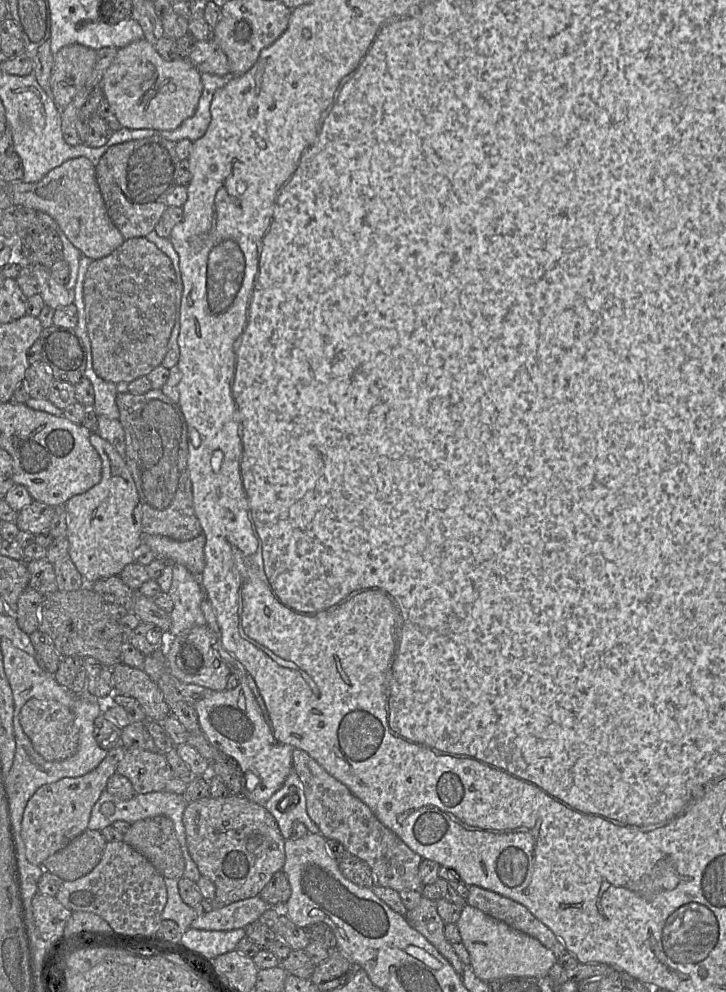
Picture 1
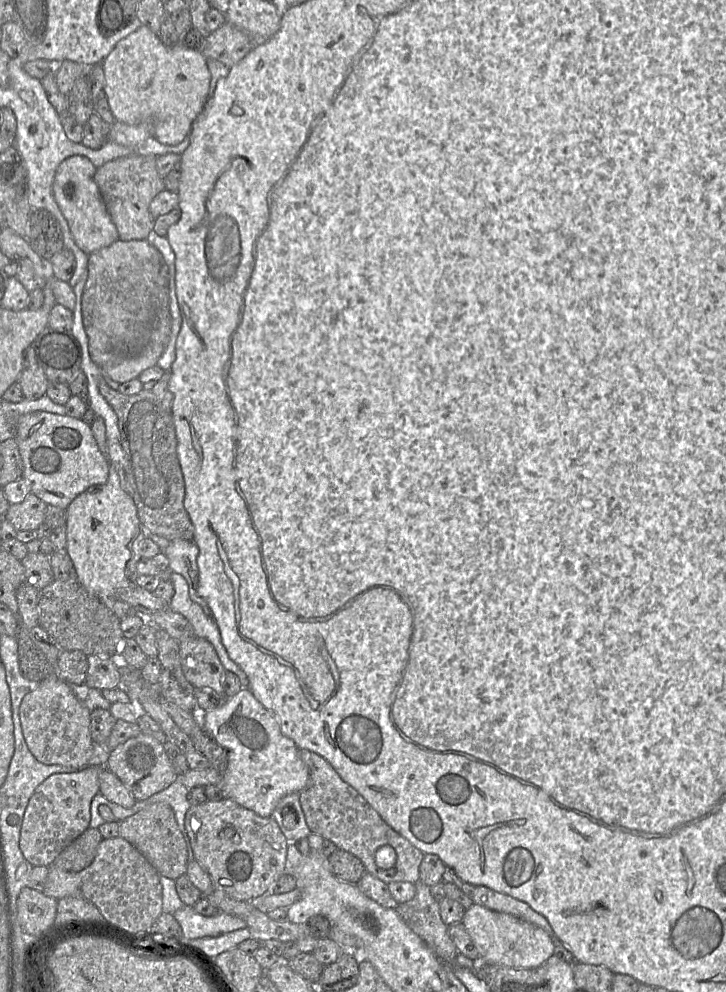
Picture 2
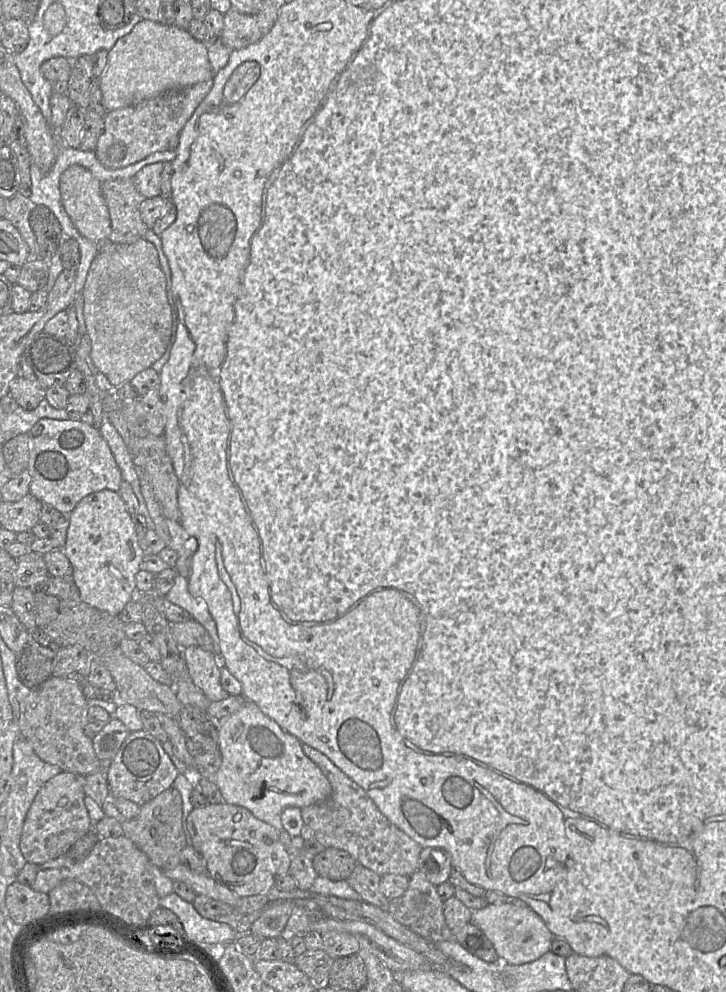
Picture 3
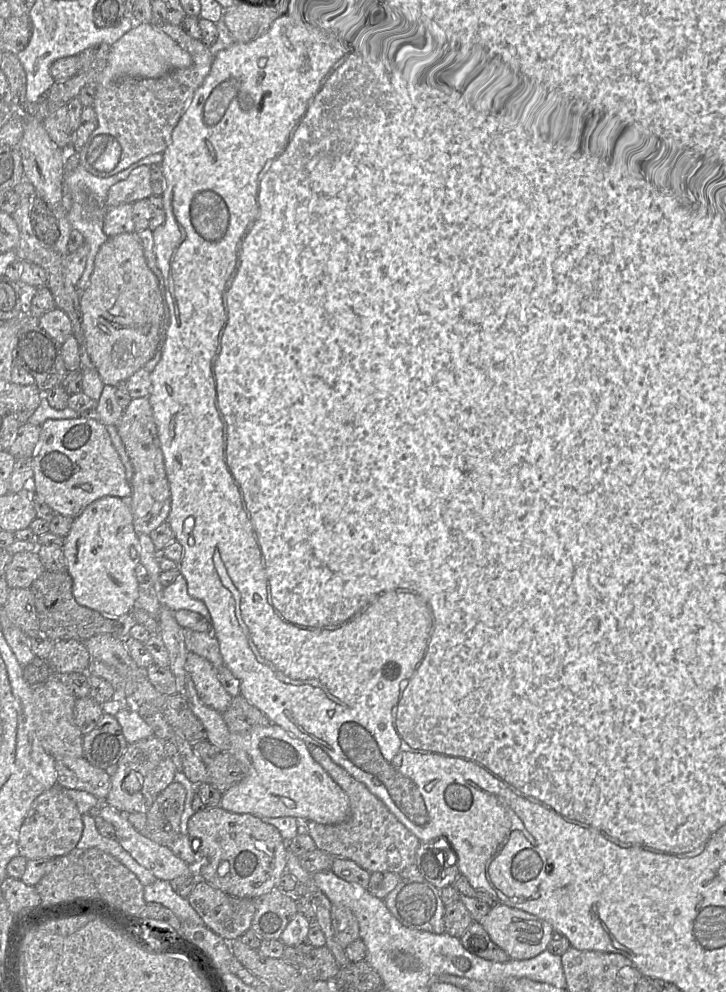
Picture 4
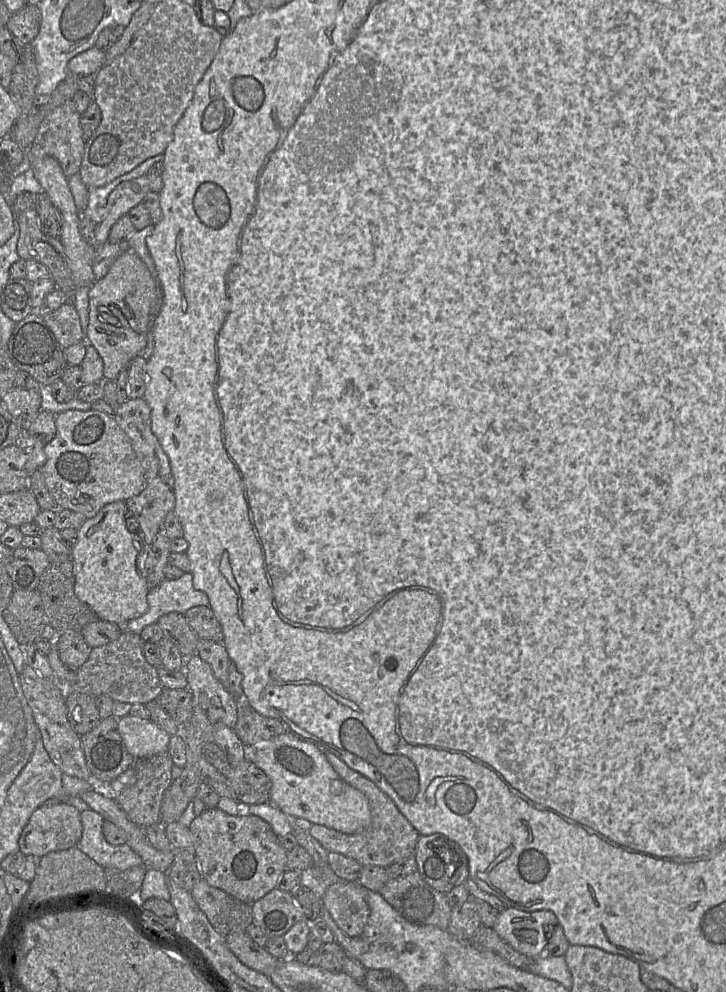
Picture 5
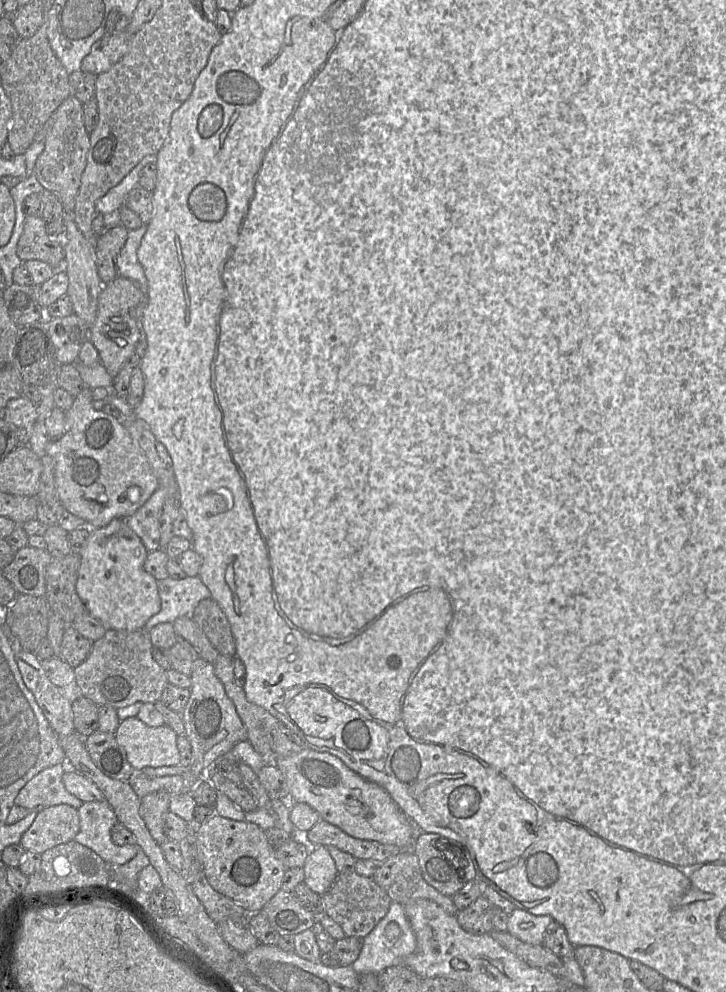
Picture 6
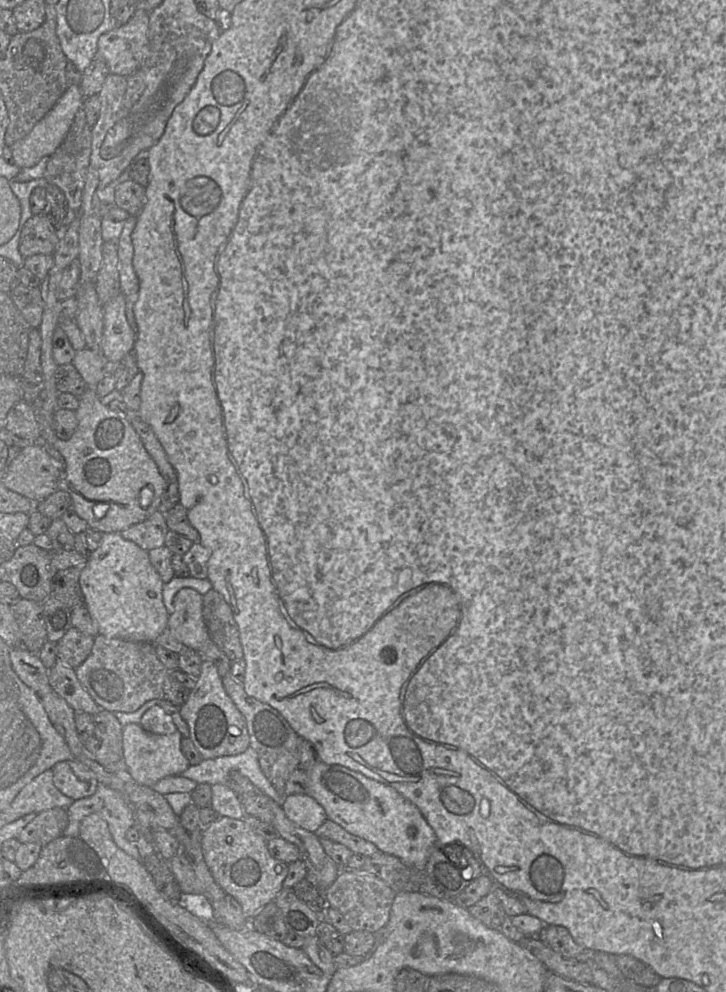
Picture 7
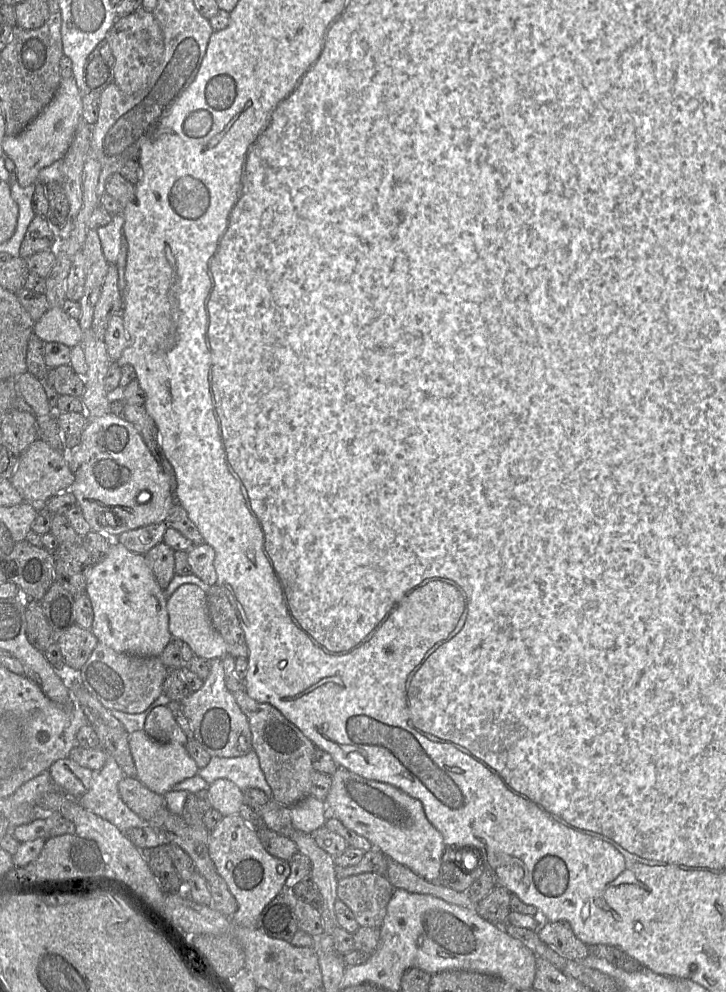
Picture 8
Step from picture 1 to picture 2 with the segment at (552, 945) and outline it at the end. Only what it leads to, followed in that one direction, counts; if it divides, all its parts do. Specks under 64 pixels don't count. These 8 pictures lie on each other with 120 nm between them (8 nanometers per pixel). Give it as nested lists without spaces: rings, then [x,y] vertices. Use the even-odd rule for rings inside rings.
[[[476,886],[474,888],[472,900],[474,904],[484,906],[497,912],[511,914],[528,923],[536,925],[553,937],[553,929],[548,920],[521,900],[485,886]]]

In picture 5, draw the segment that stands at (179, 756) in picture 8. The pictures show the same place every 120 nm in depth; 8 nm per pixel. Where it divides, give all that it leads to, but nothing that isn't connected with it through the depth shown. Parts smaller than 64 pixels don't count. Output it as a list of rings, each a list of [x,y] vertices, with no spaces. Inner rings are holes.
[[[127,715],[117,724],[127,751],[135,759],[167,753],[171,735],[150,719]]]

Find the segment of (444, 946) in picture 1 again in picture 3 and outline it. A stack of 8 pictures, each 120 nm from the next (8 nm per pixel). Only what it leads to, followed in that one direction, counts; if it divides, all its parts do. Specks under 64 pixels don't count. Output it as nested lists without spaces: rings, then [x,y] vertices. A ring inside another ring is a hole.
[[[416,870],[409,876],[409,885],[405,893],[389,901],[387,911],[402,925],[430,942],[438,943],[453,938],[453,931],[447,926],[443,913],[443,900],[426,876]]]

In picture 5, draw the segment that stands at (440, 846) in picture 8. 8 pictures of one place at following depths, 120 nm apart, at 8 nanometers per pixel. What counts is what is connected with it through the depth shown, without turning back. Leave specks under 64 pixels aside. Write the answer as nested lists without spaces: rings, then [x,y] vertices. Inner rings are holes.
[[[286,732],[263,743],[245,746],[245,759],[263,770],[271,780],[270,803],[287,816],[304,818],[345,834],[364,830],[371,822],[366,796],[345,782],[328,762],[324,750]]]

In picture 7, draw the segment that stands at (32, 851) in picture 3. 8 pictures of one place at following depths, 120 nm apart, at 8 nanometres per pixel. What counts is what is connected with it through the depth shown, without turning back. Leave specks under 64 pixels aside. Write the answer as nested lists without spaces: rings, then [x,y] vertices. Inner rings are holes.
[[[53,808],[39,812],[18,834],[20,843],[37,843],[46,845],[63,835],[68,824],[67,810]]]

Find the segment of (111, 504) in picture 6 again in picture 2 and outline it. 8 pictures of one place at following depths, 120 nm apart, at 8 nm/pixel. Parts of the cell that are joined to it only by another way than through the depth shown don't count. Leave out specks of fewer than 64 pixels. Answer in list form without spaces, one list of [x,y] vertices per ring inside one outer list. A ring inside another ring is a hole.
[[[35,411],[18,417],[15,440],[23,460],[23,475],[30,485],[30,493],[48,505],[67,509],[69,504],[88,488],[107,482],[110,463],[92,433],[91,426],[82,419],[68,415],[57,415],[46,411]]]

